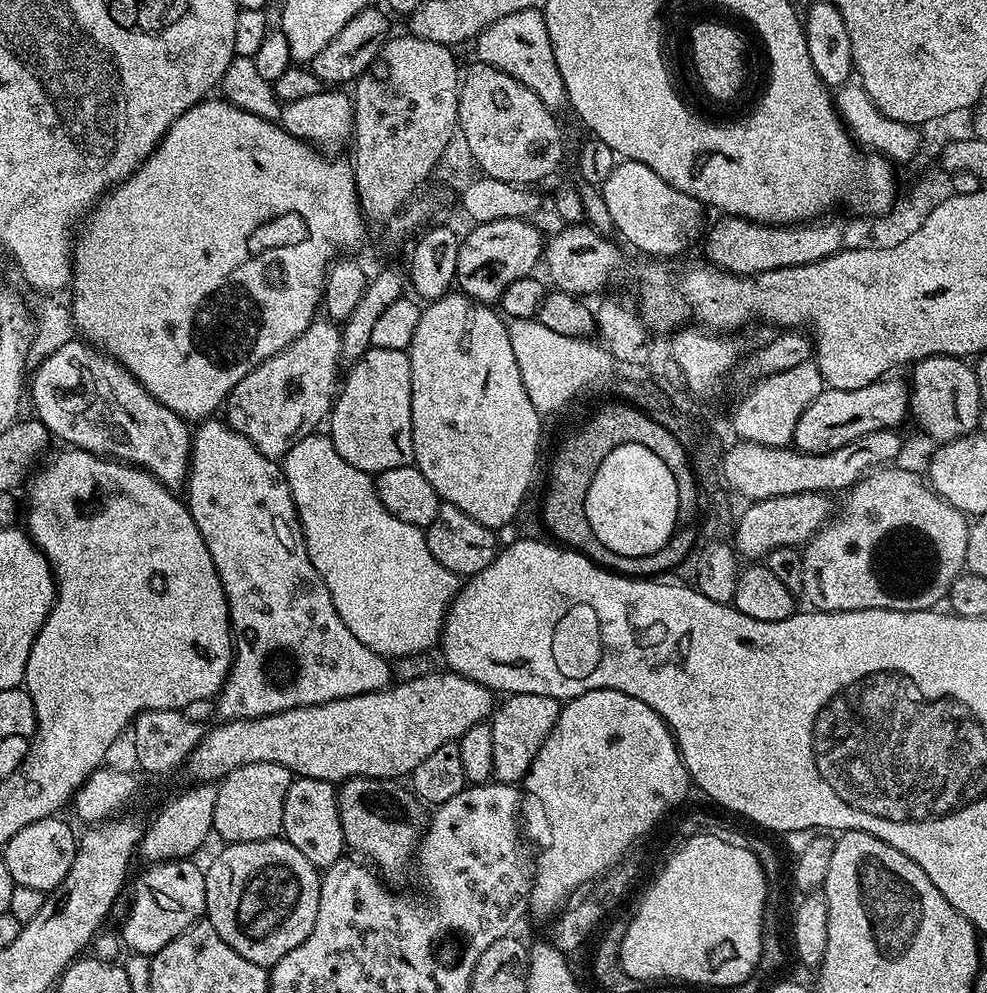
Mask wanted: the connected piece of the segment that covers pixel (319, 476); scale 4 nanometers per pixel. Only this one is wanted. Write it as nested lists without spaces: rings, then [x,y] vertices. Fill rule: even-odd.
[[[313,434],[296,441],[296,445],[282,458],[282,471],[288,480],[292,500],[296,503],[296,515],[300,517],[300,528],[304,531],[304,544],[308,548],[310,562],[314,570],[318,570],[322,582],[326,582],[326,590],[330,590],[330,598],[334,598],[334,606],[342,622],[346,622],[346,630],[350,630],[350,634],[354,634],[354,638],[358,638],[362,646],[370,646],[370,650],[374,650],[385,658],[410,657],[416,653],[427,653],[435,644],[437,647],[441,639],[444,631],[444,618],[448,615],[448,605],[462,587],[461,577],[455,576],[446,566],[442,566],[442,562],[438,562],[438,558],[434,558],[434,554],[430,554],[425,529],[414,526],[410,522],[402,522],[402,518],[390,514],[390,510],[380,501],[380,495],[376,492],[375,479],[369,473],[350,466],[346,458],[342,458],[338,450],[334,450],[331,435],[320,435]]]

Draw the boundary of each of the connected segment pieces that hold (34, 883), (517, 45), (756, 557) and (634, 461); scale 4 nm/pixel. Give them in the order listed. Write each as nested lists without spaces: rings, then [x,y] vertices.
[[[47,816],[38,822],[30,822],[30,826],[22,826],[14,838],[3,845],[2,858],[10,870],[10,878],[14,878],[16,886],[30,886],[34,890],[42,890],[45,894],[52,892],[66,874],[70,874],[70,866],[76,857],[77,833],[66,821],[56,816]]]
[[[535,7],[515,11],[514,14],[504,15],[498,22],[488,24],[476,38],[474,47],[481,63],[518,78],[528,89],[538,94],[548,109],[558,112],[567,105],[564,83],[553,58],[552,43],[541,9]]]
[[[823,492],[806,494],[782,494],[778,498],[754,500],[747,505],[744,513],[739,513],[734,524],[734,547],[741,557],[749,556],[756,562],[767,557],[775,548],[795,548],[803,546],[828,523],[834,512],[834,504]]]
[[[623,444],[602,458],[602,466],[598,466],[590,490],[586,490],[584,505],[586,522],[590,522],[598,542],[627,558],[663,553],[682,515],[678,482],[674,482],[670,466],[658,454],[637,444]]]

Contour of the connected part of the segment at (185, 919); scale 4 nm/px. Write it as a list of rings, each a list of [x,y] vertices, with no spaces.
[[[195,859],[164,860],[160,864],[145,867],[145,872],[136,880],[136,889],[132,892],[132,909],[124,920],[124,944],[133,953],[147,956],[156,955],[162,946],[166,946],[174,938],[178,938],[197,923],[205,915],[206,882],[204,881],[205,869],[196,865]]]

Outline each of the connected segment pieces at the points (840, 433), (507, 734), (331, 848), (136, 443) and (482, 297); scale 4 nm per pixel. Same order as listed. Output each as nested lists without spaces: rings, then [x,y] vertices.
[[[881,378],[858,390],[825,387],[818,398],[814,398],[814,402],[810,402],[806,410],[802,410],[798,426],[794,426],[792,444],[799,451],[825,456],[830,450],[838,450],[838,446],[854,442],[862,434],[870,434],[883,428],[899,429],[899,424],[910,416],[910,388],[905,381],[903,384],[900,380],[892,379]]]
[[[546,694],[509,695],[501,699],[498,707],[490,717],[494,734],[494,770],[493,777],[502,784],[519,785],[524,775],[532,768],[534,758],[546,742],[550,730],[554,730],[554,722],[558,722],[561,701],[550,698]]]
[[[301,776],[293,779],[290,790],[286,790],[286,802],[282,806],[282,836],[299,850],[305,858],[318,870],[323,870],[338,862],[346,852],[344,835],[342,834],[342,818],[338,810],[338,788],[333,781],[306,778]]]
[[[75,338],[35,365],[33,372],[36,373],[30,376],[30,394],[32,390],[32,404],[36,407],[34,416],[45,424],[55,439],[57,436],[65,440],[65,445],[93,452],[95,456],[134,464],[170,489],[180,490],[185,487],[188,466],[192,462],[189,421],[162,406],[162,402],[155,400],[126,369],[120,367],[114,357],[83,339]]]
[[[506,217],[470,227],[460,242],[455,287],[472,300],[492,306],[510,282],[533,275],[537,271],[536,263],[539,265],[544,255],[546,236],[532,222],[528,218]]]

